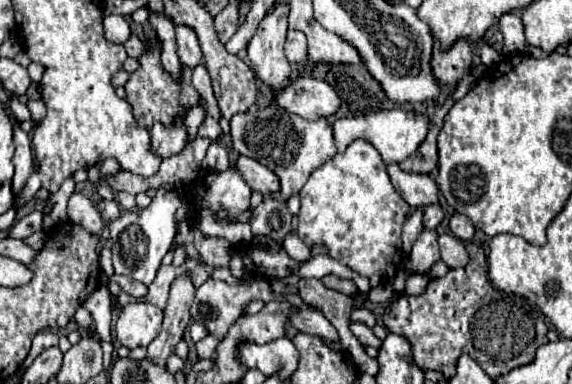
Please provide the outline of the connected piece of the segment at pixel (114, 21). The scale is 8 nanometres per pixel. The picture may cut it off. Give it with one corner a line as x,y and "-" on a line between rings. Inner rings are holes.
106,16
104,18
104,38
112,44
122,44
130,36
128,22
122,16

